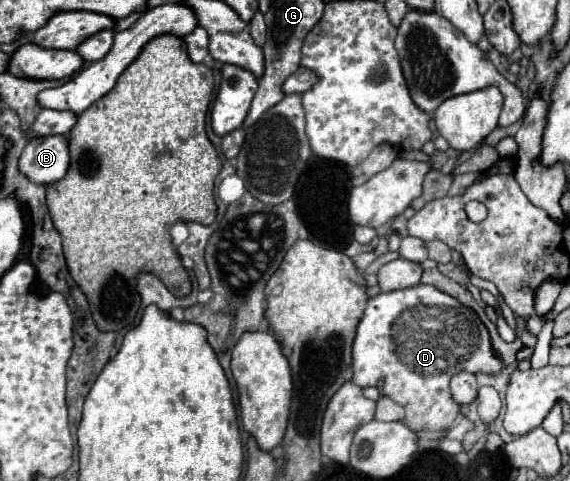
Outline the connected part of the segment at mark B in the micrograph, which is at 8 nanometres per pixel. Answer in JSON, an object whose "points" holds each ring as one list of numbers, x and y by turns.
{"points":[[64,135,30,139,18,167,34,183,50,185,60,181,70,167,68,139]]}

